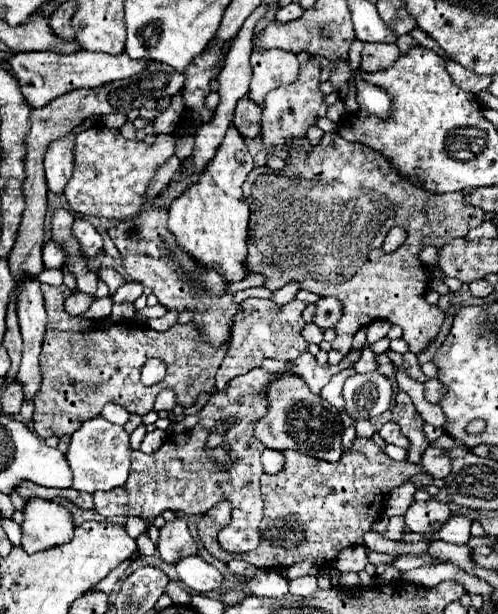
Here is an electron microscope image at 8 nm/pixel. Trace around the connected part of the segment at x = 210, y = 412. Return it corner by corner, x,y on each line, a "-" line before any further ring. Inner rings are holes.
261,368
235,376
229,388
215,392
199,410
199,422
191,430
169,436
153,454
135,450
129,480
107,492
93,492
95,510
99,514
141,516
153,522
153,518
165,510
187,516
205,514
215,502
227,498
233,509
230,524
218,534
221,548
227,552
255,550
263,540
259,528
263,516
263,500
259,494
263,466
259,458
265,446
255,440
253,426
267,412
265,388
269,378
273,378
273,374

